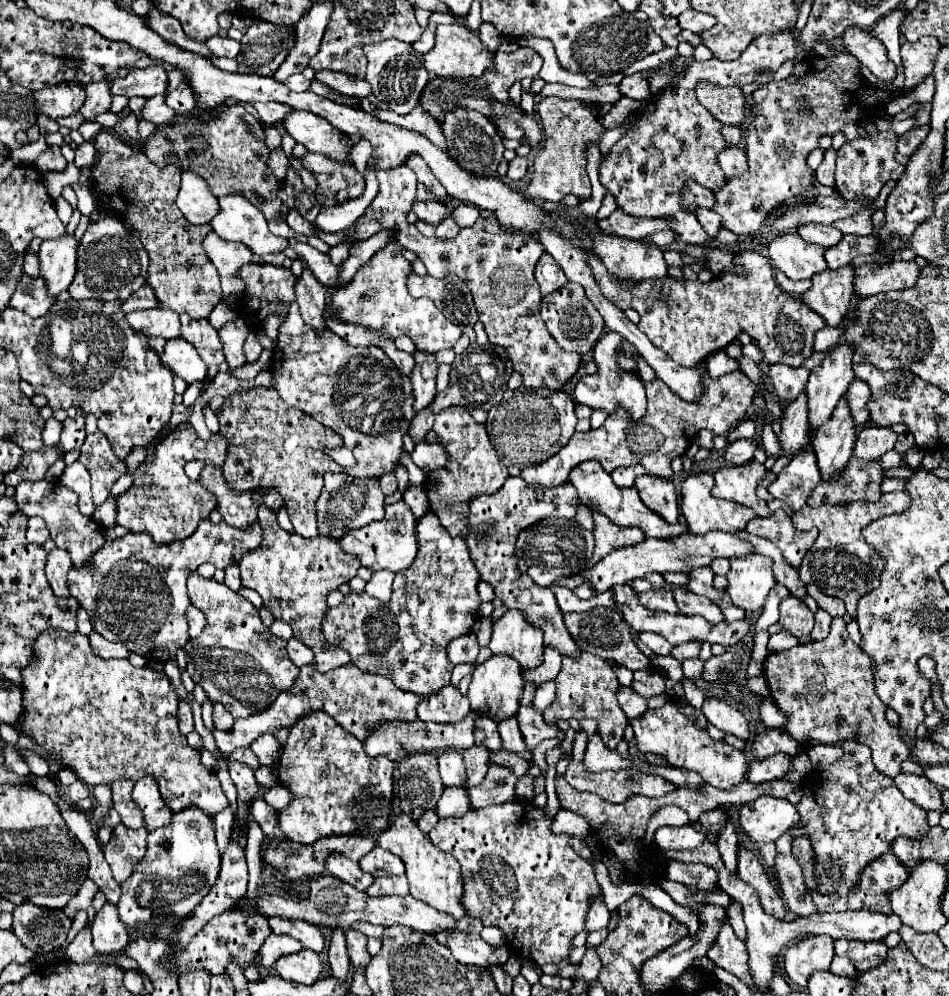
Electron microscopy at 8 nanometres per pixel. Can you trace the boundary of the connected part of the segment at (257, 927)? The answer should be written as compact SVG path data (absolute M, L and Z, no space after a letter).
M227 911L223 915L213 917L187 945L185 951L177 953L177 971L193 971L193 969L207 969L211 975L215 973L225 973L227 963L239 963L241 967L247 963L253 963L259 947L263 945L265 937L271 933L267 919L259 913L249 913L249 911Z

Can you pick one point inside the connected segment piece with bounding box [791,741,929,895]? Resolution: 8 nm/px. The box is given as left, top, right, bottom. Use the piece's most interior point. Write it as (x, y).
(850, 812)

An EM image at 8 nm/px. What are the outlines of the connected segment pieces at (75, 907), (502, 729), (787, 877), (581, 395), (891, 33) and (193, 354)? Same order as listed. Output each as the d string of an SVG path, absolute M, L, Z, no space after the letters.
M87 879L87 881L81 885L81 889L77 891L77 895L67 903L65 915L73 921L75 915L77 915L77 911L89 909L89 907L91 907L91 901L93 901L93 897L95 897L97 891L99 891L99 887L97 887L95 883L91 883L91 879Z
M515 717L501 721L499 723L499 733L501 733L501 741L503 741L505 751L515 753L515 755L519 755L523 759L531 757L531 751L527 751L527 745L523 741L523 735L519 731L519 725L517 725Z
M777 855L775 871L779 875L783 901L787 903L789 911L793 911L797 917L817 913L815 903L811 901L811 895L807 893L807 887L803 885L803 873L797 859L793 855L787 855L787 857Z
M615 331L605 333L605 337L599 339L599 343L593 349L593 361L597 363L597 373L595 375L583 375L577 385L575 385L575 399L577 403L583 403L591 409L603 409L607 413L615 413L617 407L627 409L629 421L639 421L647 409L647 397L645 397L645 383L631 371L623 369L617 363L617 347L623 345L623 337L617 335Z
M899 7L895 9L895 13L887 13L887 17L883 17L883 21L879 21L875 25L875 29L871 31L885 47L887 47L887 55L889 59L897 65L897 77L893 81L896 89L901 89L901 91L910 91L911 88L905 87L905 76L903 71L903 65L901 57L899 57L899 39L901 39L901 23L909 17L909 11Z
M181 337L167 341L159 359L163 365L167 365L167 369L171 369L175 377L181 377L189 385L207 379L207 365L201 361L195 347Z

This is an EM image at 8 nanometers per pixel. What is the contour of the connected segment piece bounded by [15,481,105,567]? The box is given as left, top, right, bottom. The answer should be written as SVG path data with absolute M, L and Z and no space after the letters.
M23 481L15 487L15 501L19 511L29 517L41 517L51 533L51 539L55 541L55 545L59 549L67 549L67 553L71 555L71 563L73 567L85 565L87 561L91 561L91 557L103 547L105 543L105 535L101 531L101 527L87 515L81 515L77 509L77 497L75 493L71 493L71 489L63 489L63 485L59 485L59 481L47 483L47 481Z

